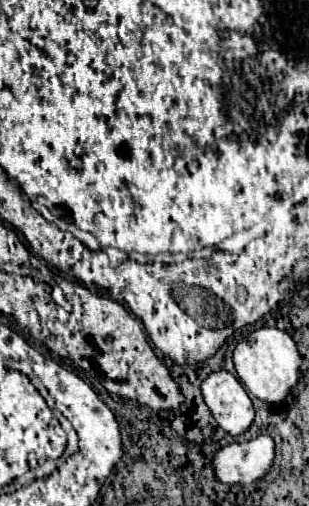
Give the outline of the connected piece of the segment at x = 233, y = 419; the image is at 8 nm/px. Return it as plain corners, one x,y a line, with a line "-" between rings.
221,368
217,372
211,372
201,382
201,394
215,422
227,434
239,436
251,426
255,418
253,404
243,384
227,370

